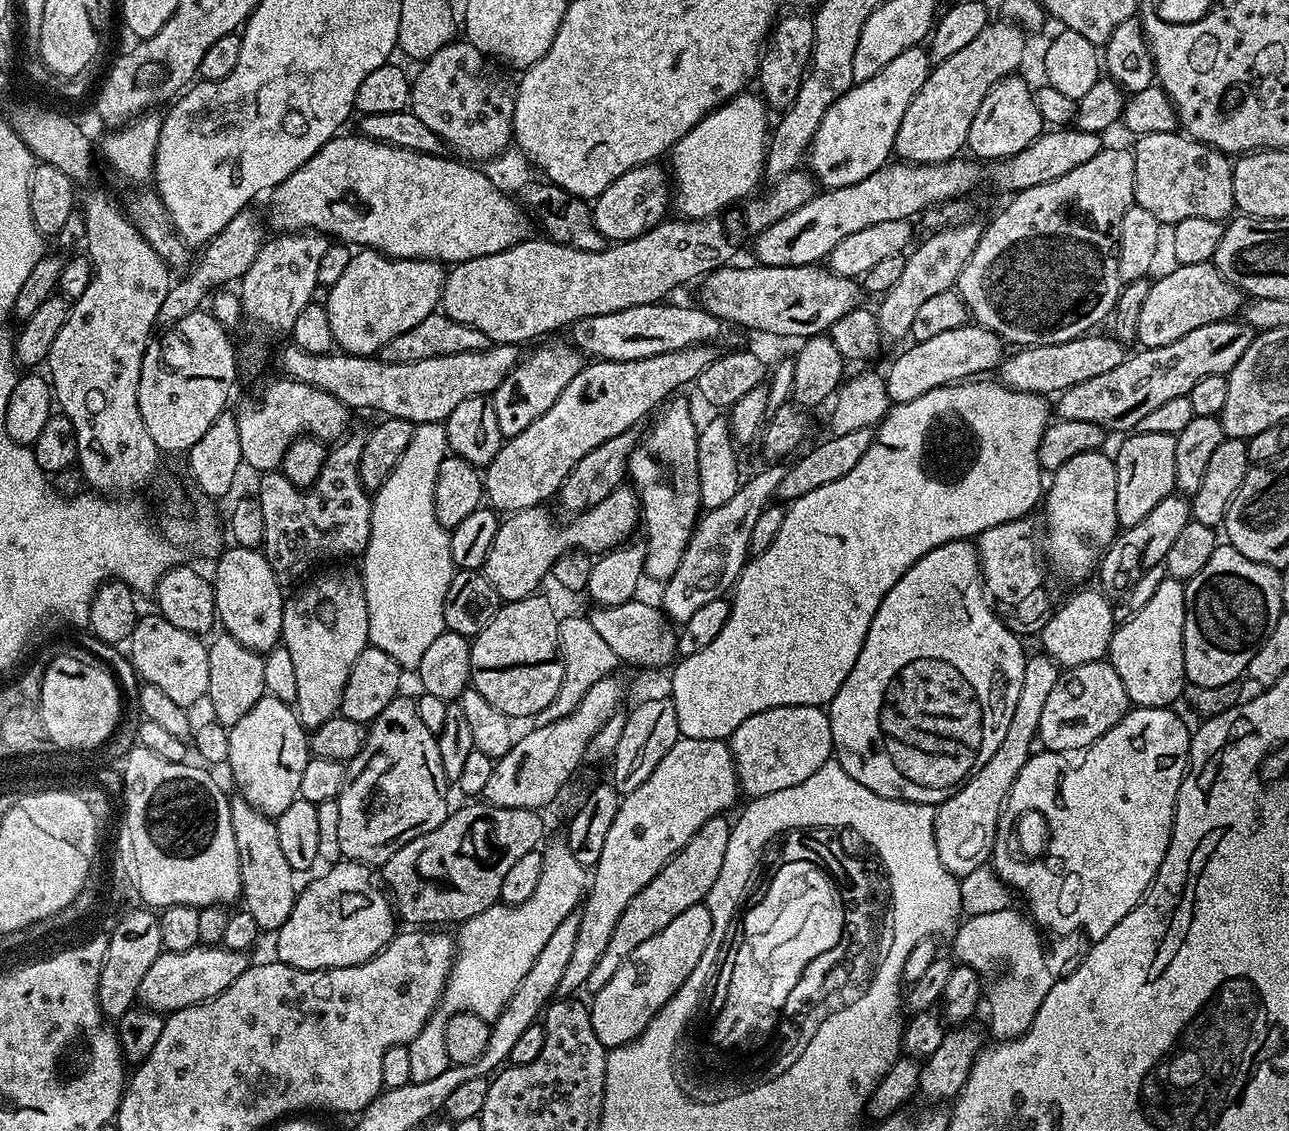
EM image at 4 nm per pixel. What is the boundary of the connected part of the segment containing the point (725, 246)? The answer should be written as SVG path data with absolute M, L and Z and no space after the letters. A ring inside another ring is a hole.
M719 215L706 216L703 220L689 220L687 218L665 218L660 223L650 229L649 232L643 232L638 238L633 240L622 240L619 242L609 243L600 252L587 252L586 250L574 250L570 246L562 246L556 244L547 238L529 238L520 244L510 246L506 250L502 250L498 254L486 254L482 258L474 258L467 260L461 264L451 265L447 269L444 277L444 289L440 295L438 305L439 311L445 316L454 318L454 322L462 322L466 326L474 326L474 330L482 330L482 334L486 334L486 338L492 344L515 344L523 345L523 340L536 340L539 336L544 336L547 332L552 332L555 328L567 329L578 320L585 320L591 316L598 314L614 314L614 310L626 310L630 306L642 306L643 304L654 304L663 301L671 294L675 288L680 288L683 284L688 284L691 280L699 281L701 278L710 275L711 272L717 272L718 269L731 265L732 260L732 244L728 241L728 232L724 229L724 224L720 221Z

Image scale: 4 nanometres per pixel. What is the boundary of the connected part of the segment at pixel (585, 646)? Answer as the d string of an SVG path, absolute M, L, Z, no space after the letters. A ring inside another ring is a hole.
M566 616L558 618L558 634L561 660L564 664L562 685L558 688L554 700L549 706L540 710L536 716L532 718L534 726L548 725L558 718L564 717L572 712L574 706L581 701L582 695L594 684L602 678L611 675L616 668L619 667L620 661L614 654L610 646L598 635L589 617L582 616Z

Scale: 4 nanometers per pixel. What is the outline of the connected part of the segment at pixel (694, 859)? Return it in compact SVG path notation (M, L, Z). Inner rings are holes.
M723 815L710 818L700 827L694 836L674 854L668 862L656 874L630 898L630 904L626 910L622 910L622 918L618 918L618 926L614 926L614 932L610 934L610 942L606 950L598 958L594 968L590 970L590 976L586 985L589 993L596 993L614 978L614 970L622 966L622 962L637 946L642 946L646 938L654 938L658 930L670 926L682 910L688 910L695 904L703 904L710 894L710 886L718 879L718 870L722 870L722 858L730 850L733 843L732 830L729 821L724 821Z

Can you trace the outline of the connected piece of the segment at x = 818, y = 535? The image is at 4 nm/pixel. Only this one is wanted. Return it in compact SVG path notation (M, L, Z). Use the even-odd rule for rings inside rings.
M972 378L967 382L947 384L941 388L926 390L926 394L910 398L908 402L893 404L875 429L872 445L866 450L866 454L862 454L862 458L858 458L858 466L854 466L850 474L842 474L838 482L826 482L826 486L818 486L818 490L810 490L810 494L787 505L778 538L774 538L774 542L770 542L764 552L753 555L736 579L730 596L729 618L726 626L722 626L722 634L718 634L718 638L714 638L714 642L710 642L706 650L698 650L698 654L683 657L671 669L670 698L676 706L681 737L727 741L732 732L738 730L742 722L746 722L746 718L767 708L831 704L834 694L838 694L838 690L844 687L846 678L854 670L854 662L858 662L858 654L868 641L870 622L874 622L882 598L886 598L894 582L898 582L898 578L906 574L915 560L930 554L930 550L943 544L975 538L994 526L1027 517L1026 514L1035 506L1036 499L1039 496L1041 499L1042 496L1038 446L1050 423L1050 404L1044 401L1047 399L1039 392L1019 392L1007 388L1003 382L988 379L992 378Z

